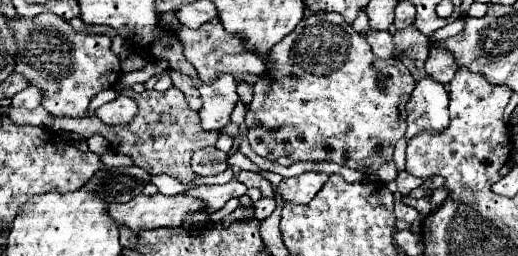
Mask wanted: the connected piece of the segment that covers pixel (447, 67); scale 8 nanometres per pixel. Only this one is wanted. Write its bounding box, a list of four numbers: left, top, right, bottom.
[426,42,458,84]

